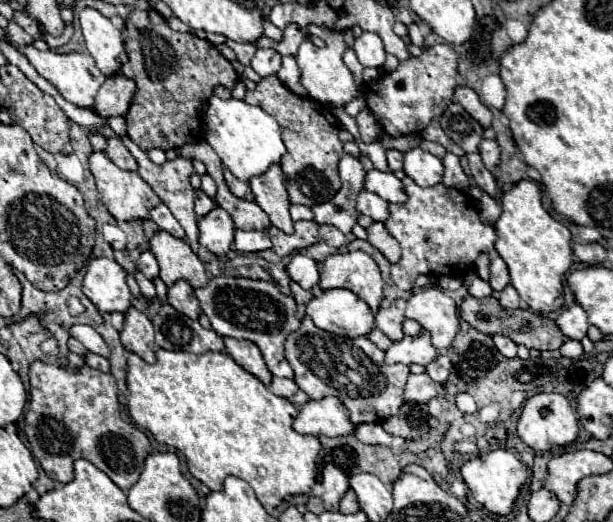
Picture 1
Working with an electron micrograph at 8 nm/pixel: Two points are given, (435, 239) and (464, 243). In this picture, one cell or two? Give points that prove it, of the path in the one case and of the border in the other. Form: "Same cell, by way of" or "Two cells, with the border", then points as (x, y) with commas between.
Same cell, by way of (468, 238)

